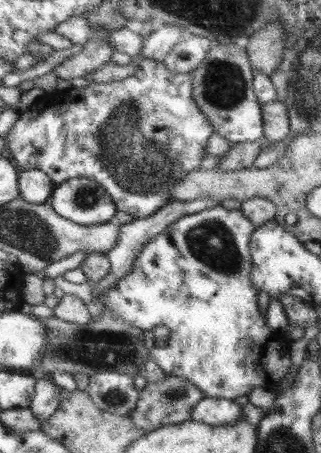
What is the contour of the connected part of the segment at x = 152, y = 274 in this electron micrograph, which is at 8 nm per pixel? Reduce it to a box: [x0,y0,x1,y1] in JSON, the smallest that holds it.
[99,205,291,400]

